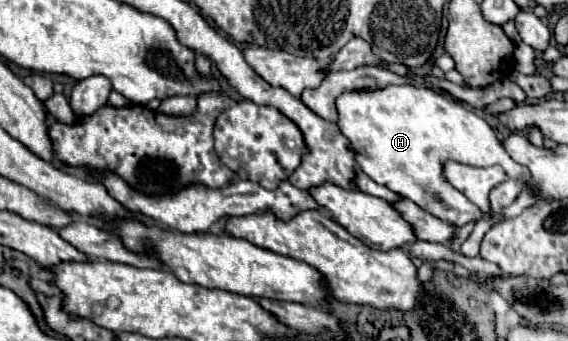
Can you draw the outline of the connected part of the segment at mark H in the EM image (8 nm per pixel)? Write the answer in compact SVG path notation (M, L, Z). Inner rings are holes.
M387 85L375 91L345 91L337 97L335 107L339 113L339 131L349 139L349 149L363 173L441 221L461 227L489 217L443 179L441 167L449 159L473 167L501 165L505 169L509 181L495 187L489 195L493 213L511 205L529 181L529 171L507 155L495 131L473 109L429 87Z

